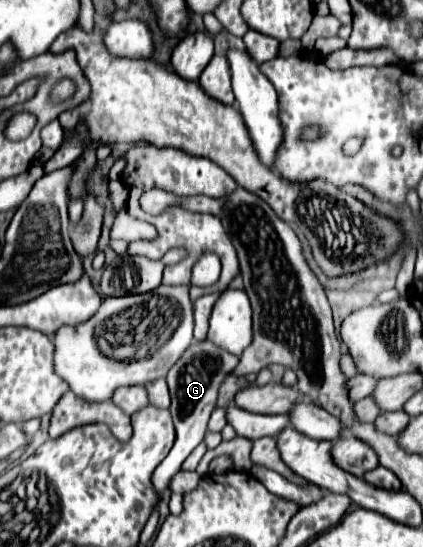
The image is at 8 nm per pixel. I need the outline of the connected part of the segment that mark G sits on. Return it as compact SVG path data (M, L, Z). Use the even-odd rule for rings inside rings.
M194 341L190 345L190 349L176 361L176 365L168 371L168 387L170 387L170 397L172 397L172 419L174 419L174 427L176 427L176 441L174 447L170 449L170 453L166 455L166 459L154 469L152 473L152 485L154 491L158 493L156 505L160 503L162 493L168 489L172 477L180 471L184 459L194 451L194 447L204 439L204 431L210 419L210 413L216 407L216 397L218 397L218 387L220 383L226 379L228 373L232 373L238 365L238 357L214 347L210 341Z

